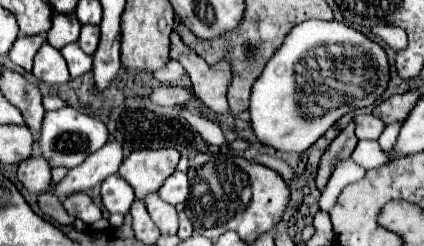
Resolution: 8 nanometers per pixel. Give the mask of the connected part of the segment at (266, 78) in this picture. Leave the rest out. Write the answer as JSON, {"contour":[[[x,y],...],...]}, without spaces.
{"contour":[[[335,20],[297,24],[253,84],[249,118],[255,138],[275,150],[305,152],[343,114],[373,106],[389,82],[385,50]]]}

